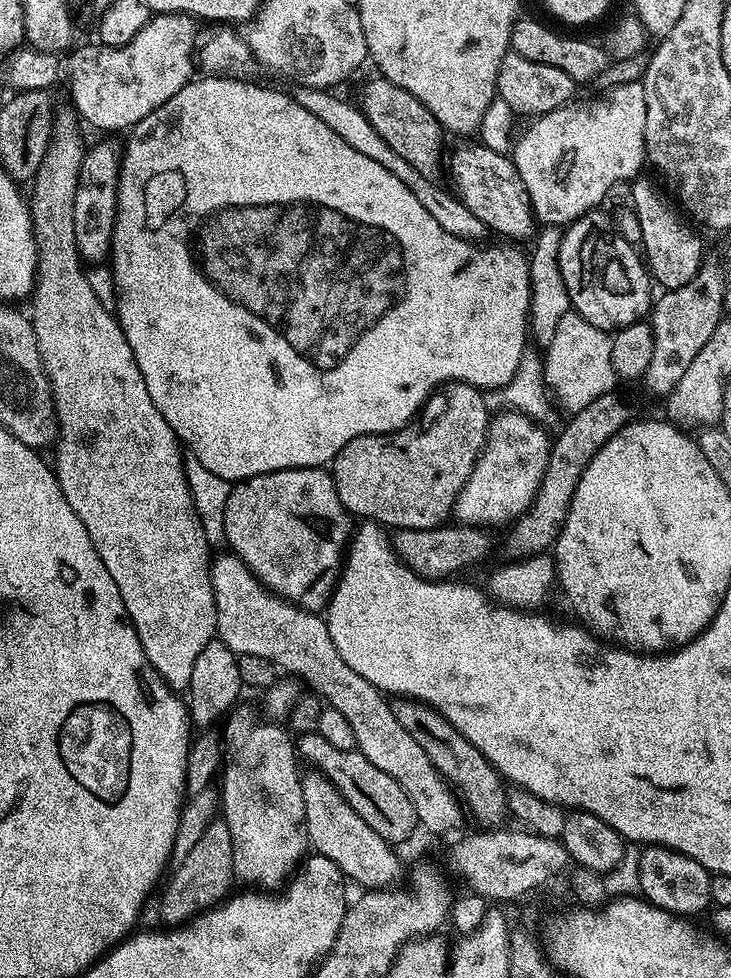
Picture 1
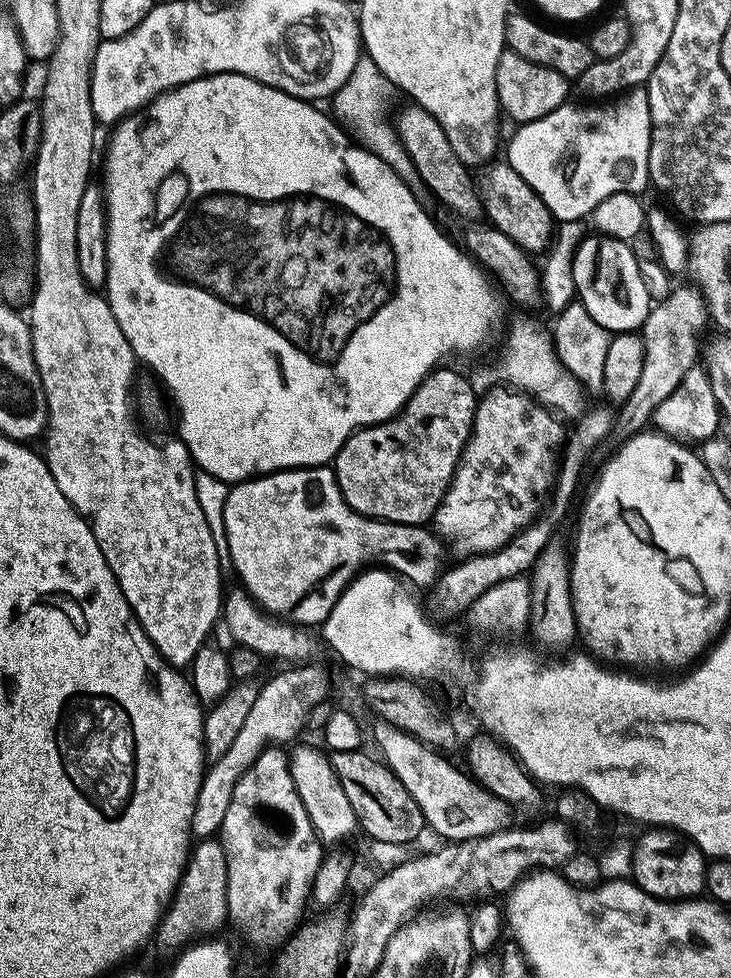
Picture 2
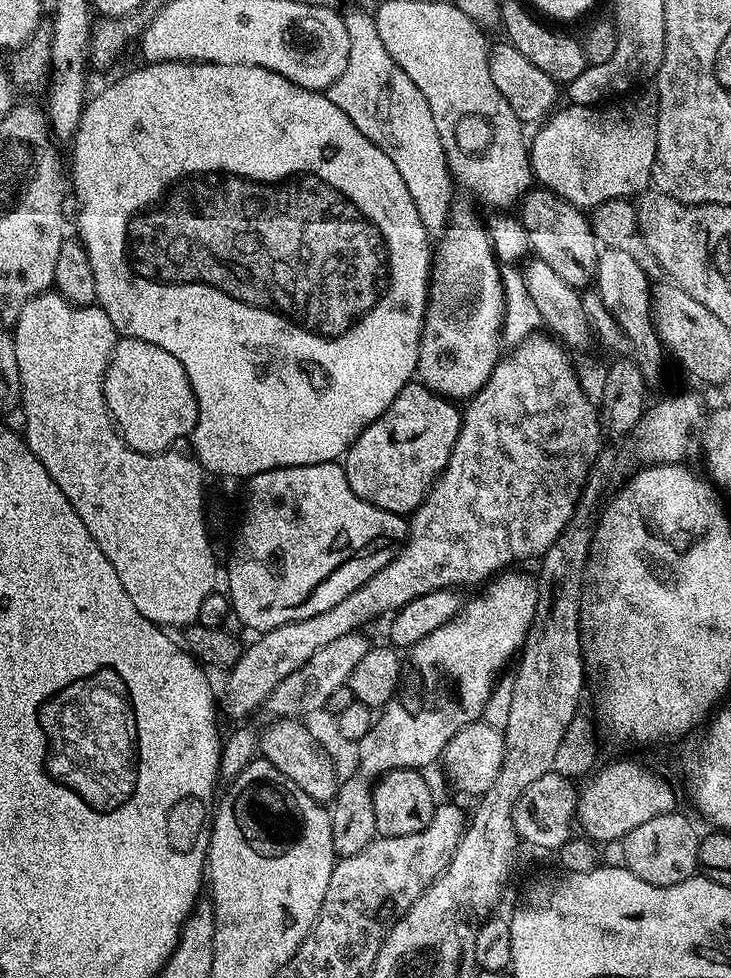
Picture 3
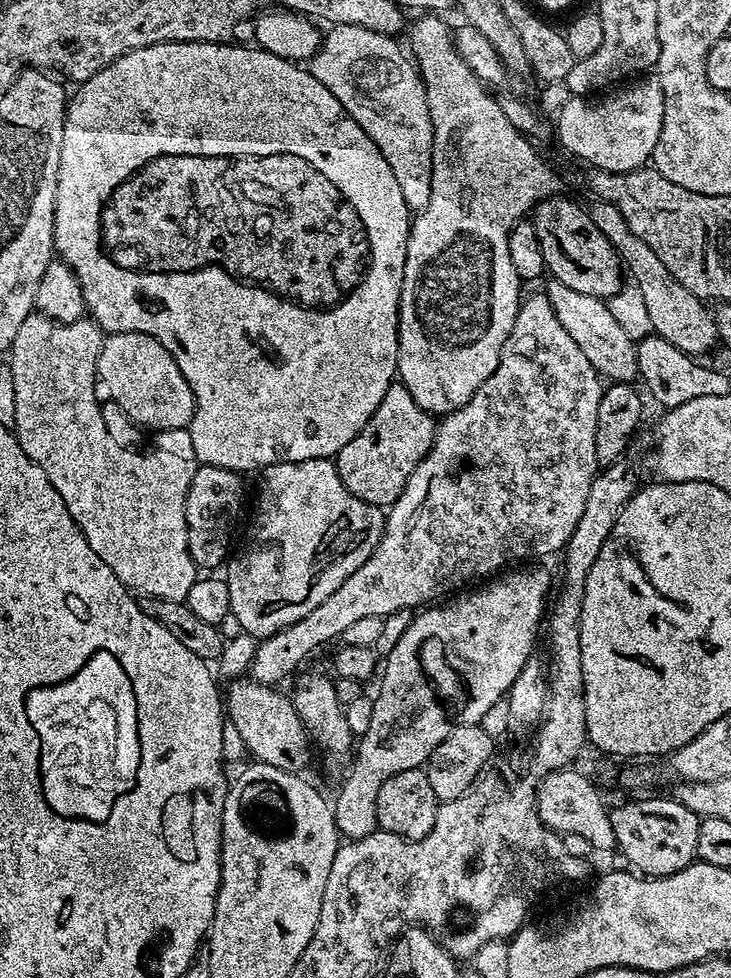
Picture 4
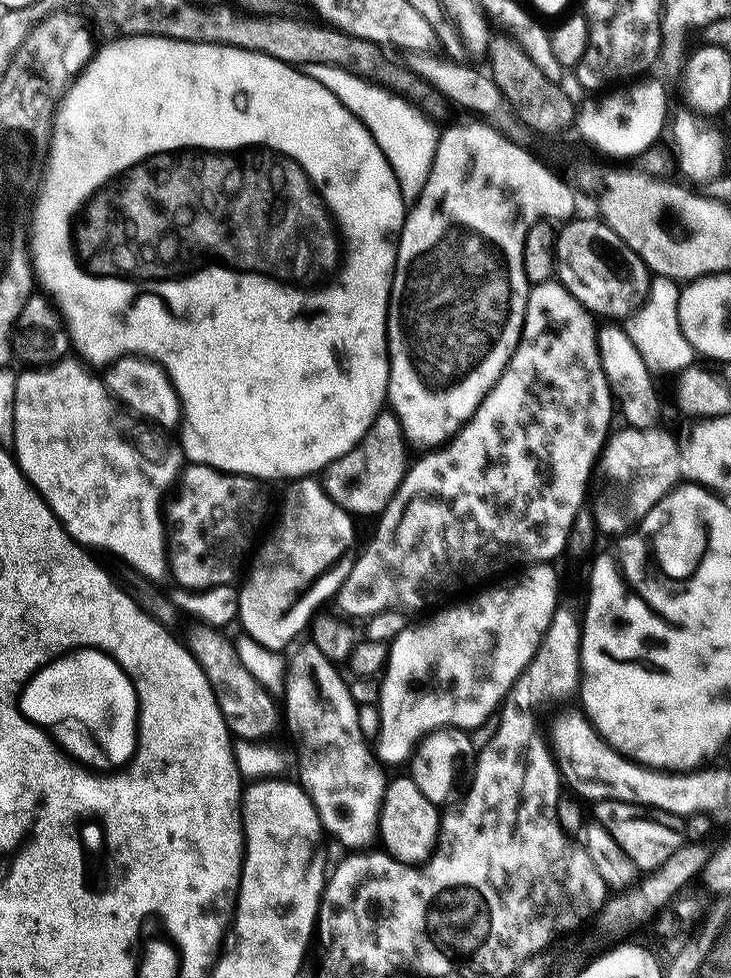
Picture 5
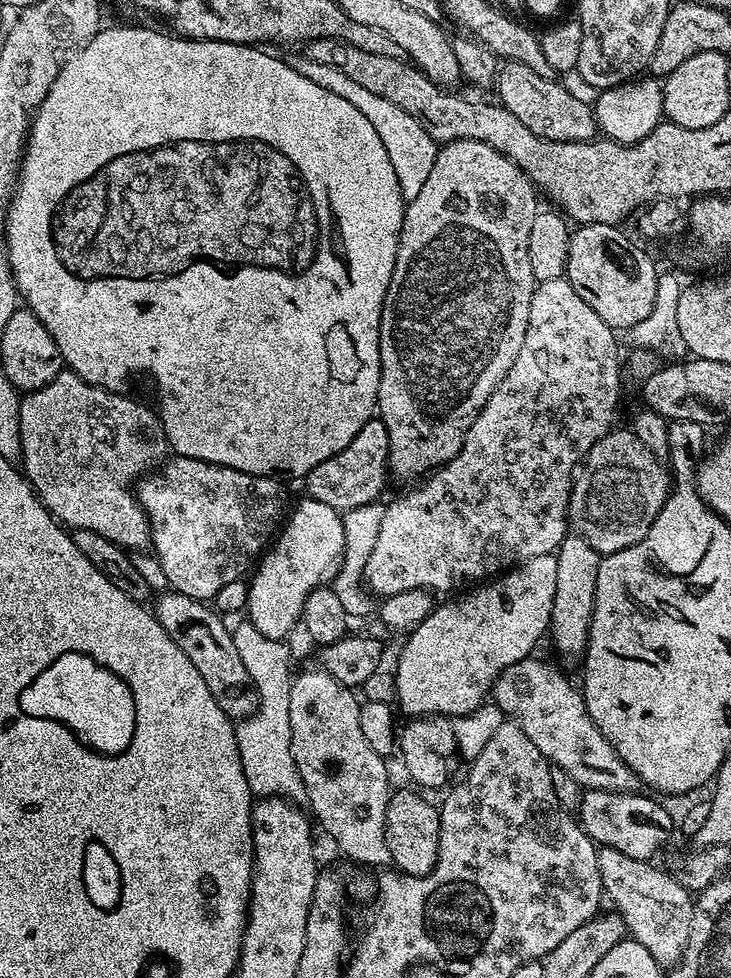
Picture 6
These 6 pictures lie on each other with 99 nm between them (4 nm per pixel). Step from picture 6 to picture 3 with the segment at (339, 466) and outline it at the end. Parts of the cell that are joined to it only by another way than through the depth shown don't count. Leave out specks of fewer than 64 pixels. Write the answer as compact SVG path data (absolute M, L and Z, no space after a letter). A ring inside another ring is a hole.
M401 394L394 398L392 405L381 414L373 424L369 424L360 437L348 447L342 457L344 477L350 490L367 504L384 512L411 514L427 496L429 488L436 483L437 476L443 472L452 453L452 447L460 433L462 412L459 407L452 408L448 416L444 412L431 412L416 396Z

